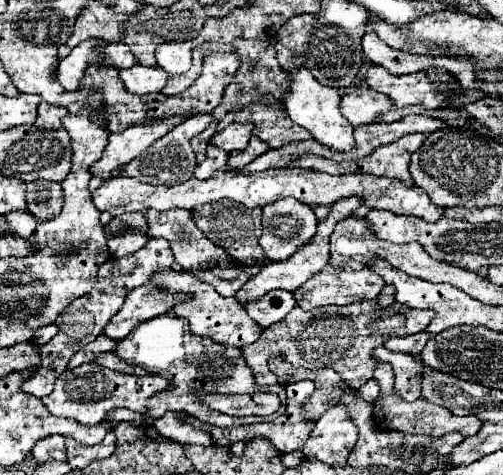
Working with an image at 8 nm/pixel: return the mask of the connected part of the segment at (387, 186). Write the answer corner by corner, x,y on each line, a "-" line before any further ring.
292,167
292,169
268,169
262,173
252,173
252,175
238,175
234,171
224,171
224,173
216,173
212,179
206,181
198,181
198,179
190,179
188,183
182,185
174,185
174,187
154,187
154,185
144,185
138,179
128,179
124,177
112,177
108,181
104,181
94,193
94,205
98,207
98,211
108,211
110,215
116,215
116,211
124,213
124,211
144,211
144,209
156,209
156,211
168,211
174,207
180,209
194,209
196,205
202,203
214,203
220,199
232,199
238,201
246,207
264,207
268,203
274,203
278,199
284,197
294,197
296,201
304,203
304,205
334,205
340,199
346,197
360,197
362,203
370,209
384,209
390,211
394,215
414,215
420,217
428,223
436,223
442,215
444,215
444,207
438,207
430,201
430,197
426,195
424,189
420,187
408,187
404,183
400,183
398,179
390,179
390,177
372,177
372,175
328,175
322,171
314,171
314,169
300,169
300,167

